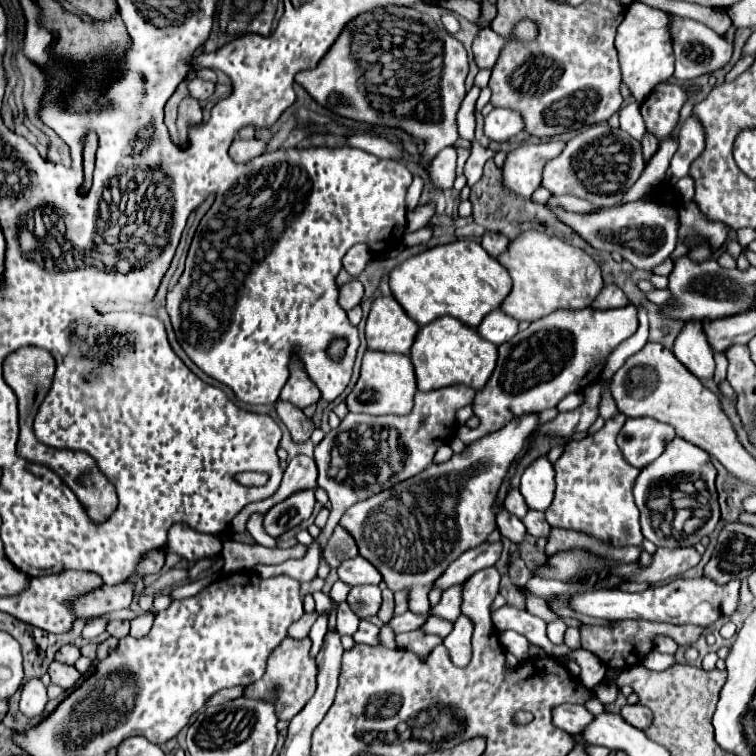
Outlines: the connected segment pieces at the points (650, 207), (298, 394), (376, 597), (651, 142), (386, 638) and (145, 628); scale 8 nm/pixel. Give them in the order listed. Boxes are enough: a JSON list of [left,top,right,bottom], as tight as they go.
[[555,201,679,269],[279,361,321,409],[347,585,381,617],[641,133,659,163],[379,624,397,649],[131,615,153,637]]

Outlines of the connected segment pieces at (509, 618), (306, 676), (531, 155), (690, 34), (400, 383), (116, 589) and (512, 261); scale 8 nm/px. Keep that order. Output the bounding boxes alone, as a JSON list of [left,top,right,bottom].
[[491,607,573,657],[245,637,317,721],[503,141,563,199],[671,17,733,79],[347,351,417,415],[75,583,133,617],[497,229,603,321]]

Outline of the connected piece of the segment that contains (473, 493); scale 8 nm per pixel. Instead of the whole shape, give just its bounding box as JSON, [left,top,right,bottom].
[339,415,537,615]

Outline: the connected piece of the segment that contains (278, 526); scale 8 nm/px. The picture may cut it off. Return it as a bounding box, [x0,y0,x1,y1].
[265,489,315,537]

